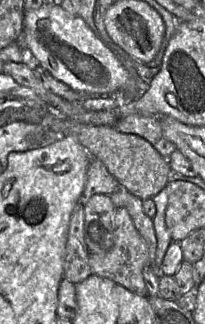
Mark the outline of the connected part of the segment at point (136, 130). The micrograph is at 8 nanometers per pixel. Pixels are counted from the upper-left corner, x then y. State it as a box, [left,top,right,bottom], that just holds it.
[114,115,176,159]

